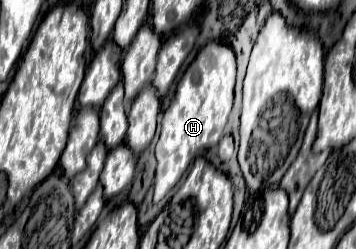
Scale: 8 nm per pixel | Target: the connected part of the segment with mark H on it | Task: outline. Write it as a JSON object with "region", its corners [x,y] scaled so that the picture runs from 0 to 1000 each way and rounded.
{"region":[[[584,169],[500,329],[494,378],[455,474],[455,522],[438,578],[438,723],[433,723],[433,811],[449,811],[517,707],[528,667],[562,618],[618,570],[629,514],[657,418],[663,337],[663,233],[652,193],[618,169]]]}

